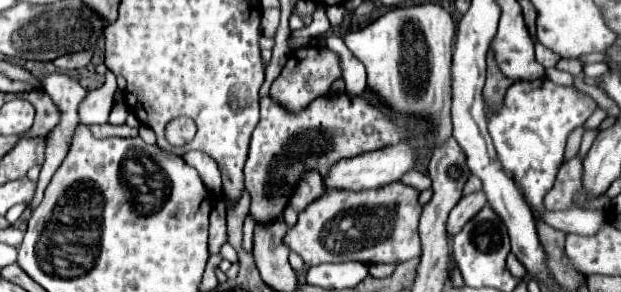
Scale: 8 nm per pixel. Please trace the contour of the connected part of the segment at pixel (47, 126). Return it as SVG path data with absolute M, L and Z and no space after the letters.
M31 91L31 93L23 93L21 97L31 101L37 109L35 125L31 131L25 133L25 137L37 137L39 131L45 137L51 131L51 127L55 127L55 123L59 123L59 109L55 107L55 103L51 101L51 97L45 91Z

